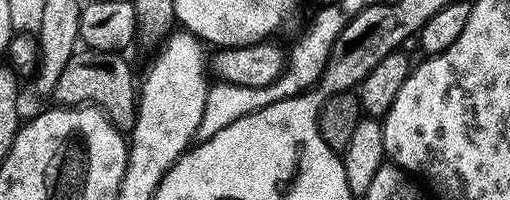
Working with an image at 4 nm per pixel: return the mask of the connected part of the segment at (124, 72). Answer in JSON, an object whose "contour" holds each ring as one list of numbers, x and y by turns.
{"contour":[[78,50,67,61,67,69,59,73,59,81,55,81,55,89,51,96,54,104,62,107,83,107,92,105,105,112,113,120,114,127,122,132,133,130,135,118,135,79,129,68,126,56,111,51]]}

